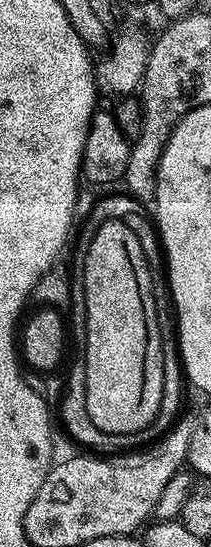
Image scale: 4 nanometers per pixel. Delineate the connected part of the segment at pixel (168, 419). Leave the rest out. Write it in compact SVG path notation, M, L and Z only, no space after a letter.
M155 297L155 309L159 312L159 330L161 331L161 339L163 340L163 398L161 399L161 407L159 413L153 419L151 426L141 433L106 433L101 431L89 419L87 414L87 404L85 403L85 395L82 391L67 391L61 398L57 408L57 417L63 420L63 425L67 428L66 436L70 438L76 446L82 447L84 450L94 451L99 455L127 455L132 451L142 450L144 447L150 446L152 443L159 440L160 437L165 437L170 431L172 425L175 424L177 418L180 416L181 410L179 408L183 405L183 385L185 386L185 374L183 372L183 358L179 355L179 330L177 328L177 318L175 316L175 307L171 297Z

